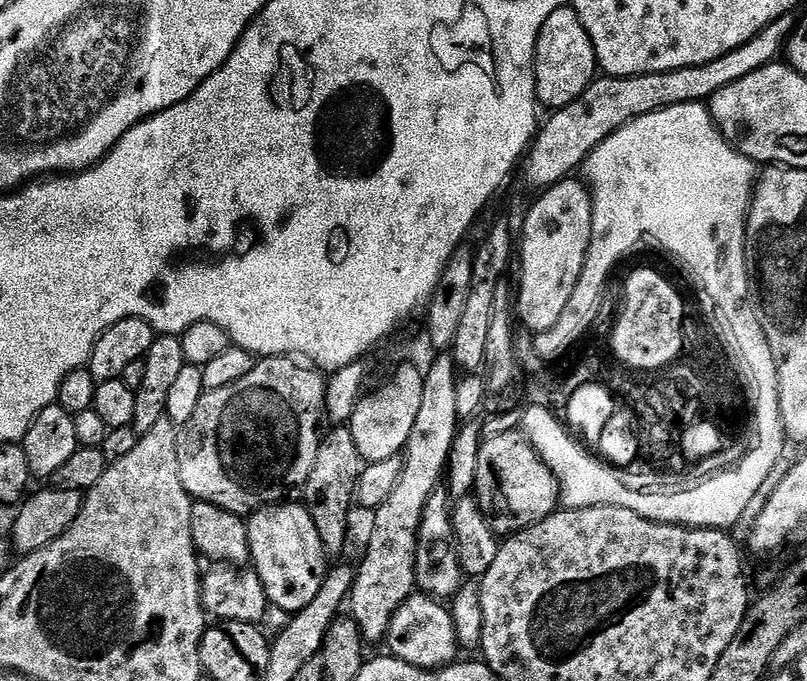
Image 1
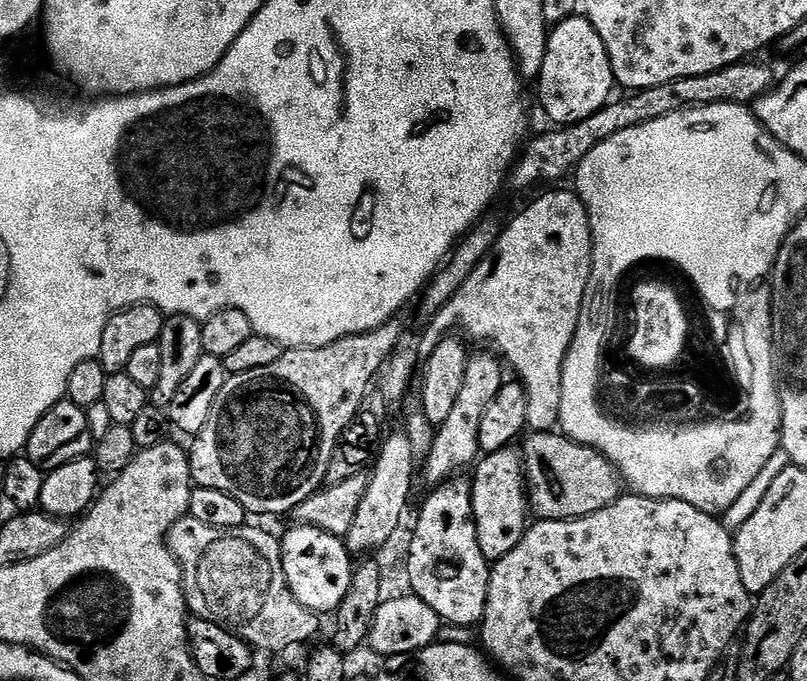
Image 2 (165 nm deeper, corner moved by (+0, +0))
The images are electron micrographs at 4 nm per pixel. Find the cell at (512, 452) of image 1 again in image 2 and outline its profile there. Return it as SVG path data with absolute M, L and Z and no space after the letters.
M556 430L540 432L525 442L522 468L526 473L530 512L536 520L574 520L577 516L589 516L622 495L620 473L601 452L576 444Z

